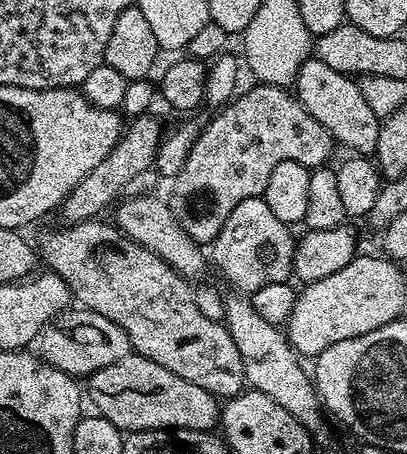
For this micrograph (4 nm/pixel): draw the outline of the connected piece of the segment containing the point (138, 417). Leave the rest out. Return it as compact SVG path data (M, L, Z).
M138 355L117 359L117 363L109 363L109 367L101 367L101 371L91 374L85 381L85 393L91 396L98 416L109 419L109 423L127 433L140 433L146 429L188 429L211 433L214 425L216 428L221 421L220 402L205 391L205 387L197 387L197 383L189 383L189 379L173 375L173 371L161 367L161 363L153 363L153 359Z

